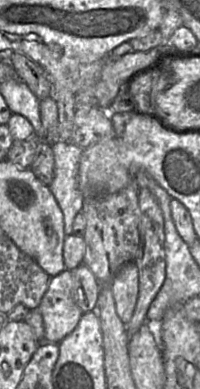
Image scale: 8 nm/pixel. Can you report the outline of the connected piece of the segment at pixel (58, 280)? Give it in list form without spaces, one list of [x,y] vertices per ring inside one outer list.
[[[71,270],[50,278],[36,309],[42,315],[47,342],[59,343],[76,328],[83,312],[74,301]]]

